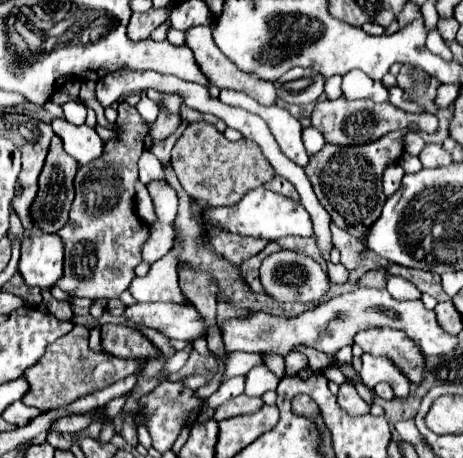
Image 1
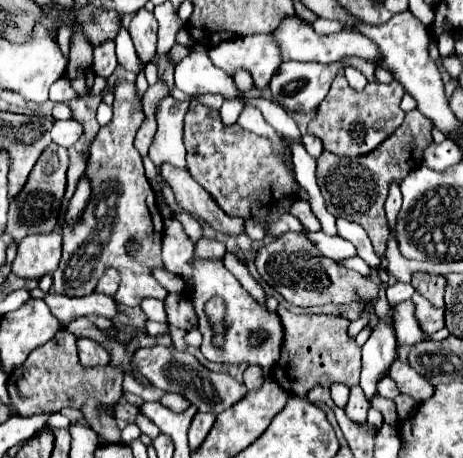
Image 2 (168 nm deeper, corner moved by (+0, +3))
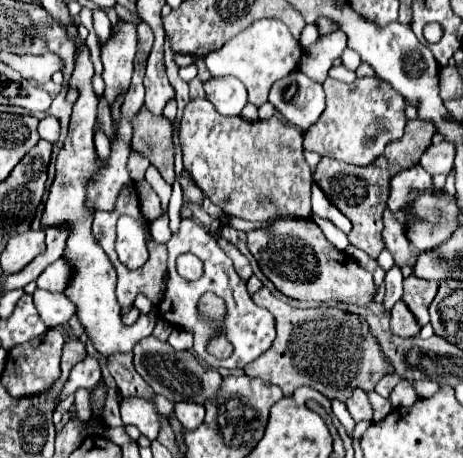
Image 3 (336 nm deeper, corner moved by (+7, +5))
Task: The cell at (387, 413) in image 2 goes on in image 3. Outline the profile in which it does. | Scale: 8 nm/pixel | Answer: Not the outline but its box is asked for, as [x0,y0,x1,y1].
[389,301,421,337]

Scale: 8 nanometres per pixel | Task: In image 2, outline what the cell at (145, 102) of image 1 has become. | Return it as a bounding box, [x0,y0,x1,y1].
[115,27,141,74]

